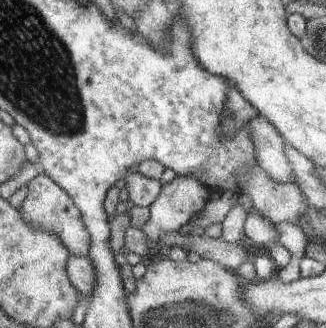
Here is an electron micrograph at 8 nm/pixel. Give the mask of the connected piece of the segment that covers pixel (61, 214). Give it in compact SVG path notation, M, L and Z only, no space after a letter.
M42 172L31 179L27 186L28 195L19 210L23 219L27 220L27 223L34 228L43 228L48 232L52 231L54 235L58 235L71 256L88 258L90 237L84 221L82 221L80 211L70 200L70 197L48 175Z

